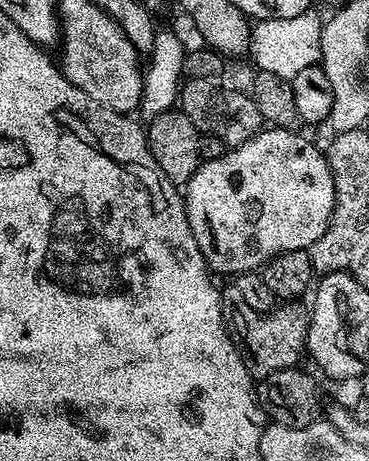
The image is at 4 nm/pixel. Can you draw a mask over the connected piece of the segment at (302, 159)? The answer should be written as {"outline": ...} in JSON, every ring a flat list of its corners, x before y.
{"outline":[[267,127,254,135,248,142,231,147,220,158,202,160,198,165,196,174,184,186,184,199,186,202,186,217,192,226,192,234,196,238,196,246,204,254,207,264,210,265,211,273,223,272,226,278,233,278,239,272,256,272,266,265,272,258,284,254,288,250,310,249,320,237,328,230,330,215,334,212,334,179,330,163,326,161,325,151,317,148,310,140,301,136,301,131,288,128]]}

